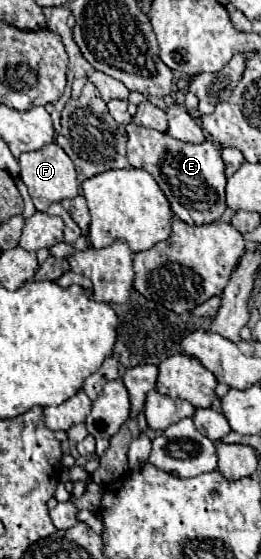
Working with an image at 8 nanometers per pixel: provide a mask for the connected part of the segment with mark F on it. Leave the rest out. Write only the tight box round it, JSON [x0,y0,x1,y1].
[19,143,79,211]

